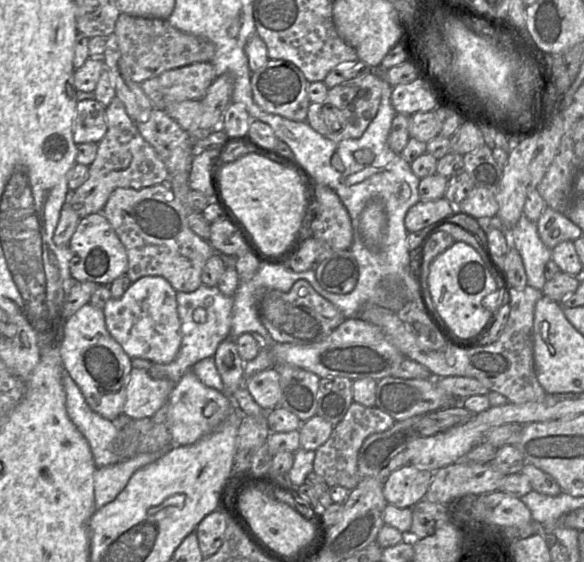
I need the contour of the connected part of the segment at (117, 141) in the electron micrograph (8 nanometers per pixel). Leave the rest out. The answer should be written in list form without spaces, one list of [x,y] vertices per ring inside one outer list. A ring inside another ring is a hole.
[[[114,97],[105,108],[107,132],[98,143],[95,160],[89,165],[87,180],[75,191],[68,191],[65,202],[69,203],[80,219],[93,213],[101,213],[109,196],[117,188],[139,190],[167,183],[169,172],[152,146],[139,133],[128,116],[121,100]]]

